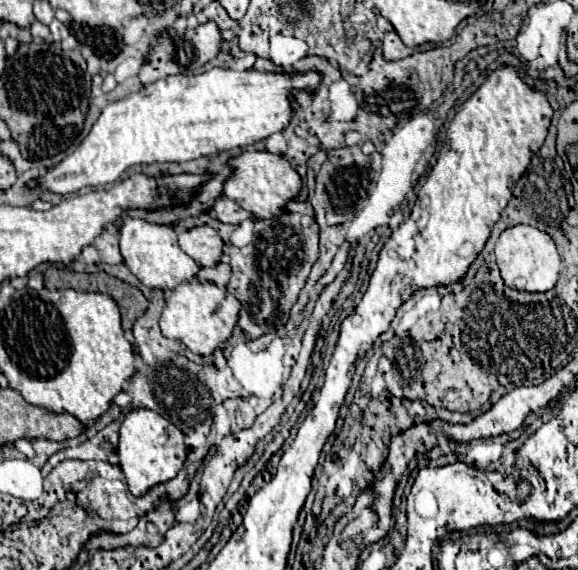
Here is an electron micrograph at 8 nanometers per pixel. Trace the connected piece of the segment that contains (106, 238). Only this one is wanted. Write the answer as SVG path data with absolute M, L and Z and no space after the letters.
M109 225L97 239L95 239L95 249L99 251L99 257L103 263L109 265L117 265L123 261L121 253L119 253L119 233L115 225Z

